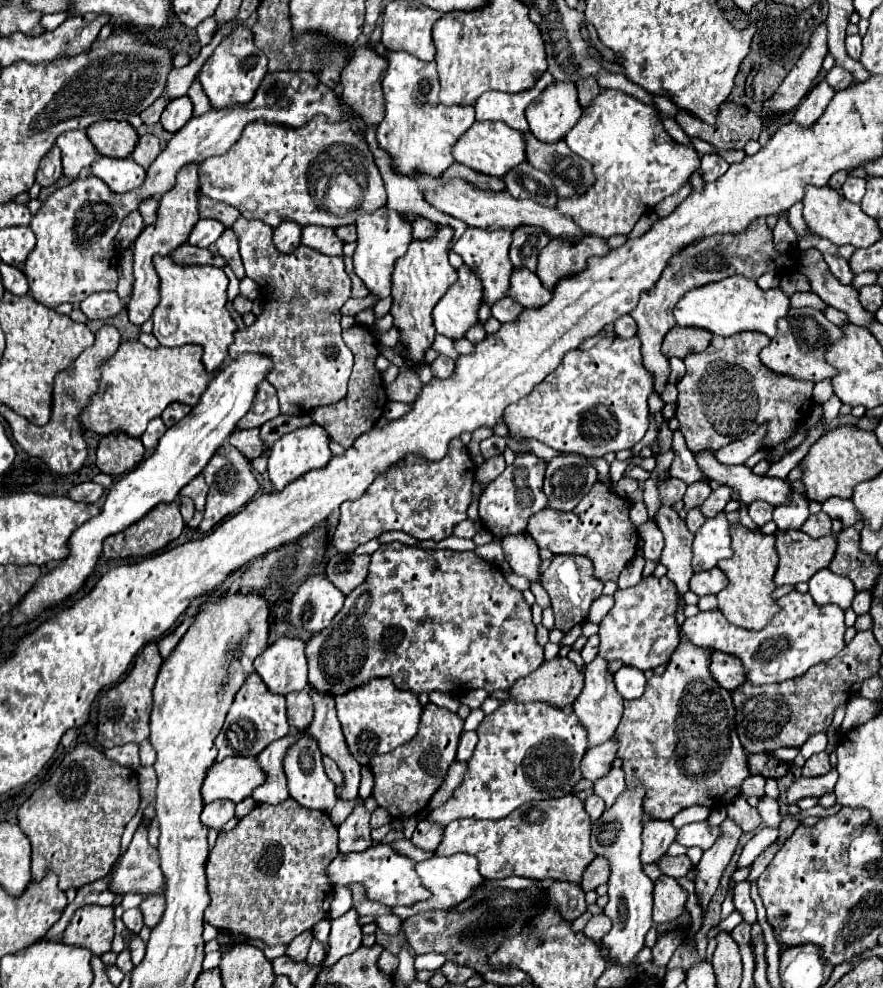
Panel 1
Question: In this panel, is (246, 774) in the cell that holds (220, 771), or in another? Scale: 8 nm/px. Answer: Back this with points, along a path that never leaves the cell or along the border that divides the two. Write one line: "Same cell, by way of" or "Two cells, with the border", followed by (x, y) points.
Same cell, by way of (233, 776)

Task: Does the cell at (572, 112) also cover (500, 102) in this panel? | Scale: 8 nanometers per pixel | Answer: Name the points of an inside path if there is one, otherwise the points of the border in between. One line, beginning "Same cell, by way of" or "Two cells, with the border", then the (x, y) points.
Two cells, with the border (529, 131), (525, 110), (554, 81)

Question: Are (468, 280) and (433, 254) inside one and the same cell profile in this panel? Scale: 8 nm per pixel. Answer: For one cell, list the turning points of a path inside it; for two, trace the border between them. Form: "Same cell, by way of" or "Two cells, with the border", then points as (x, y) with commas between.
Two cells, with the border (436, 333), (432, 317), (433, 308), (457, 281), (457, 271)

